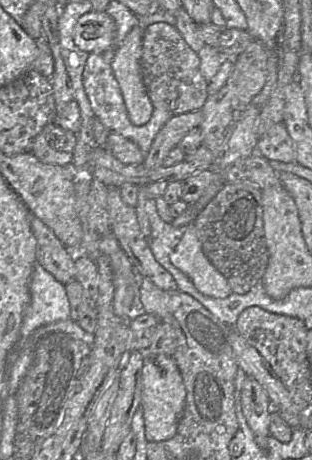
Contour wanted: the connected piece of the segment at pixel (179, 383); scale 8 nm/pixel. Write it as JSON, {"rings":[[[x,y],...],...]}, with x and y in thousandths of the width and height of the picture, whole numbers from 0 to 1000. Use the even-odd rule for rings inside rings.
{"rings":[[[532,772],[468,774],[452,802],[452,893],[462,943],[474,961],[548,954],[590,889],[596,846],[577,804],[551,776]]]}

